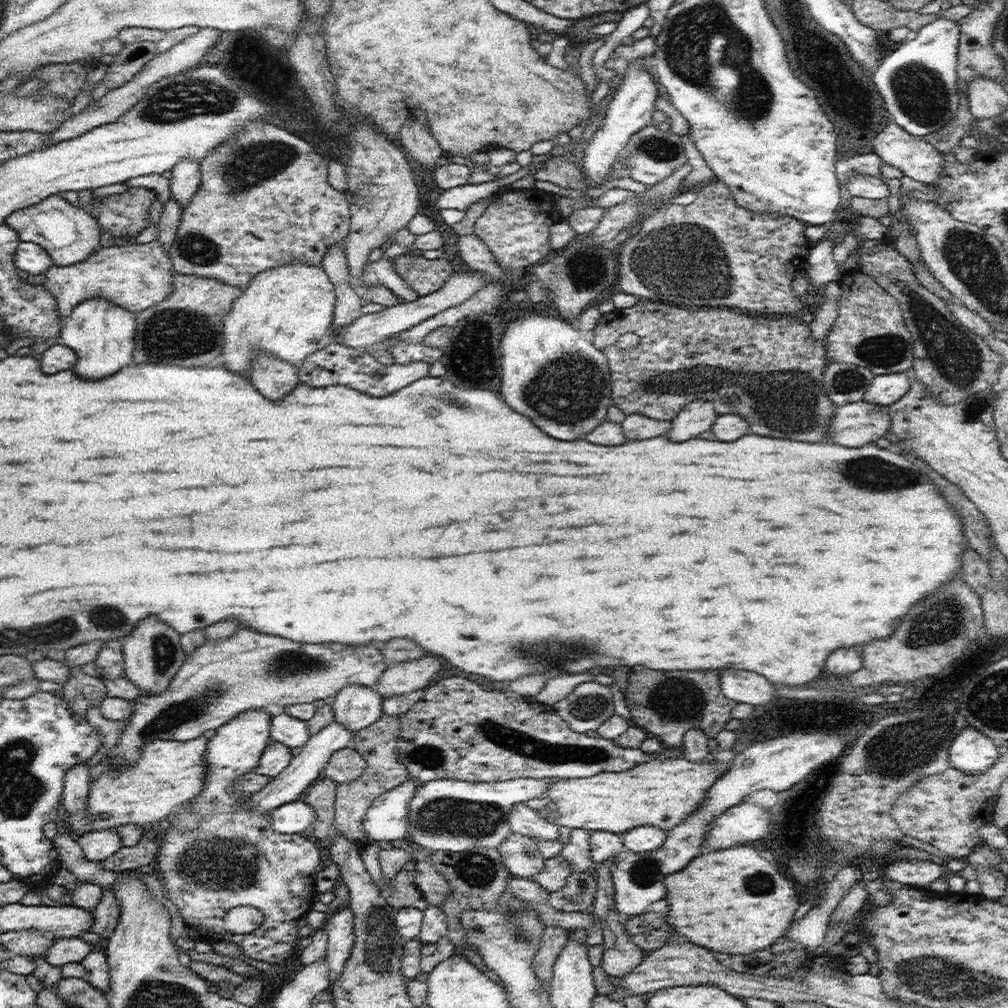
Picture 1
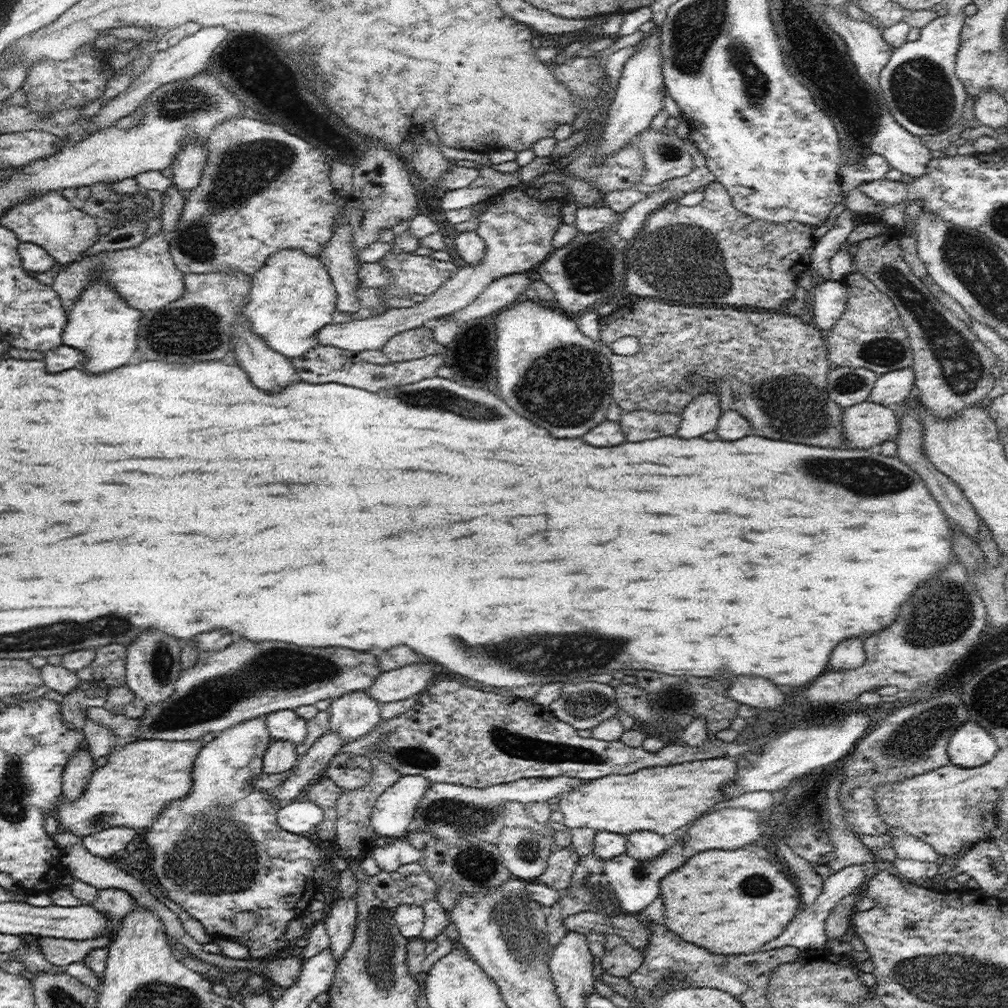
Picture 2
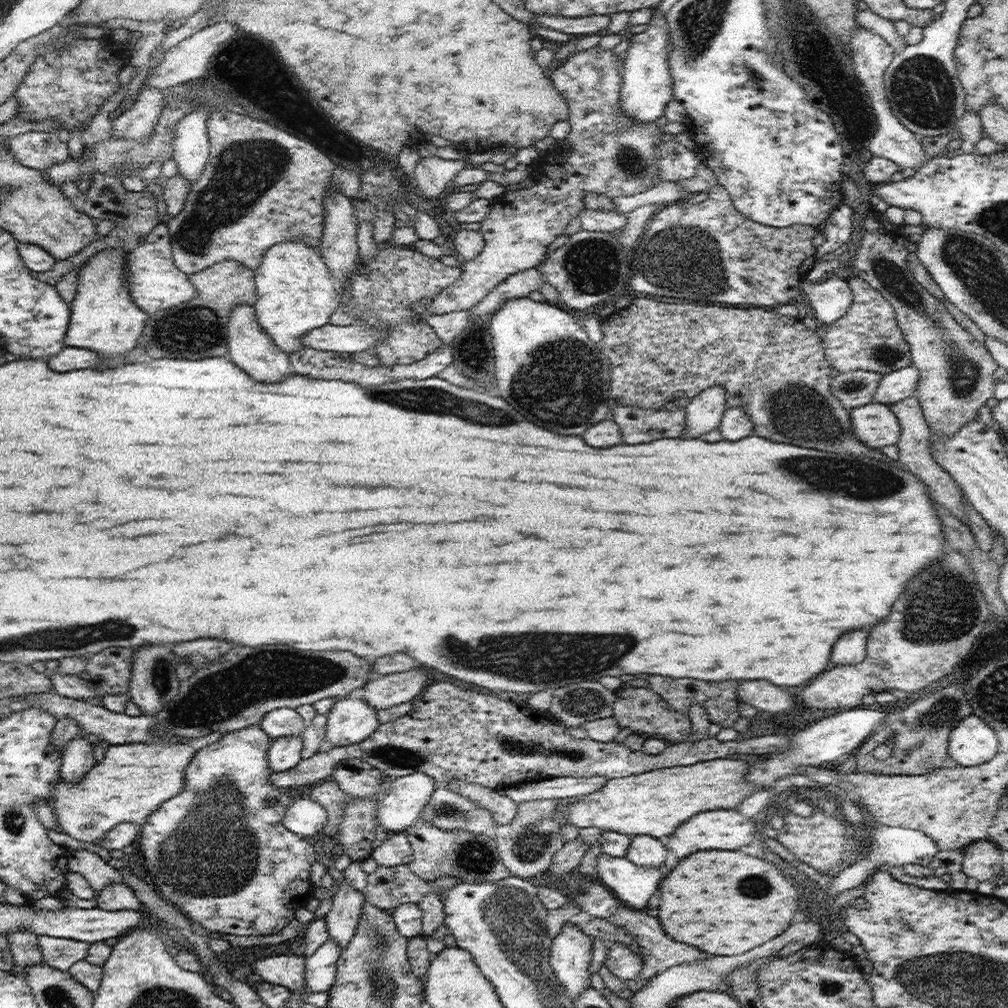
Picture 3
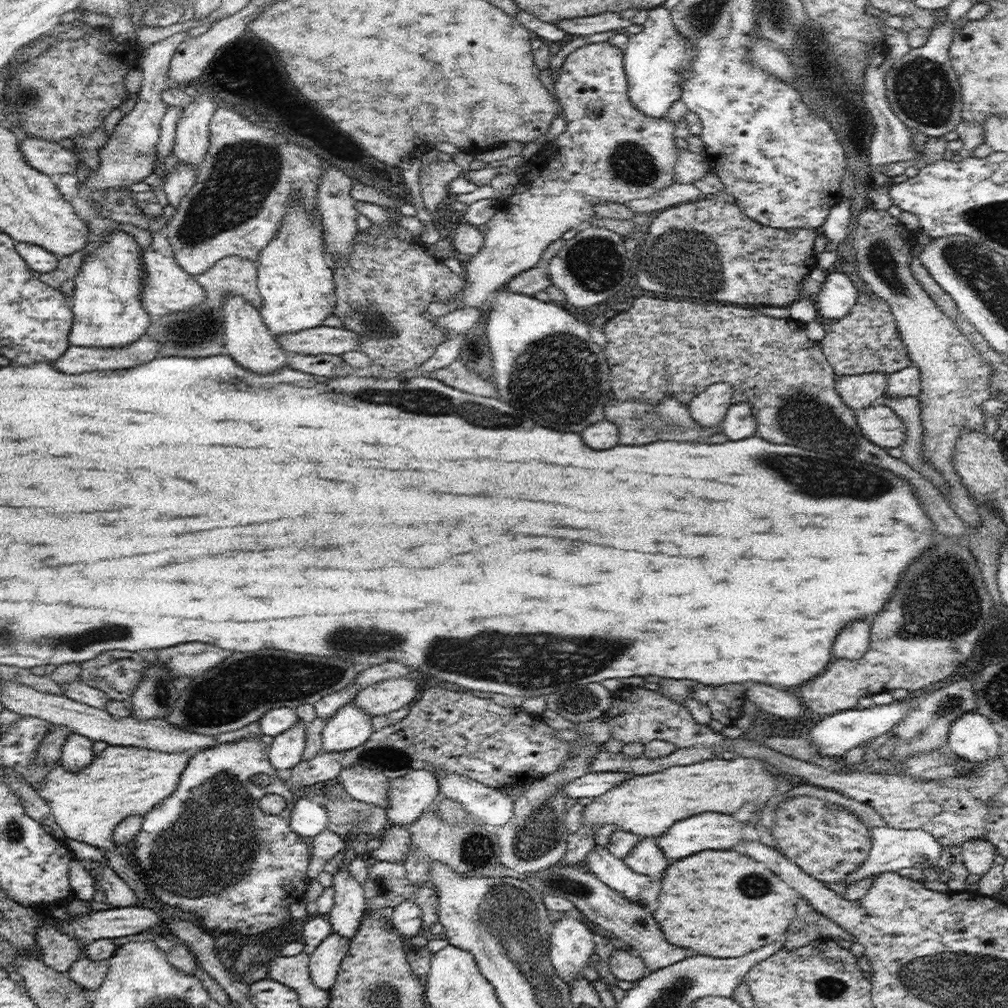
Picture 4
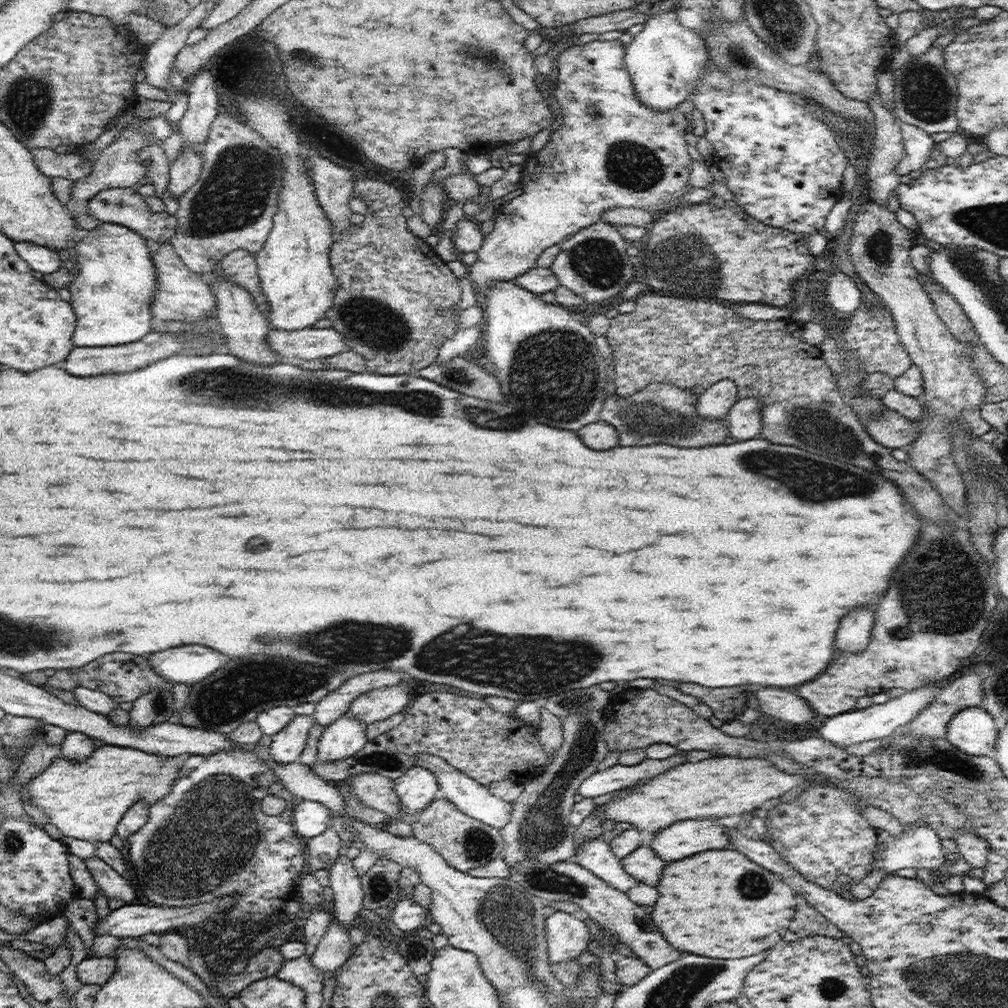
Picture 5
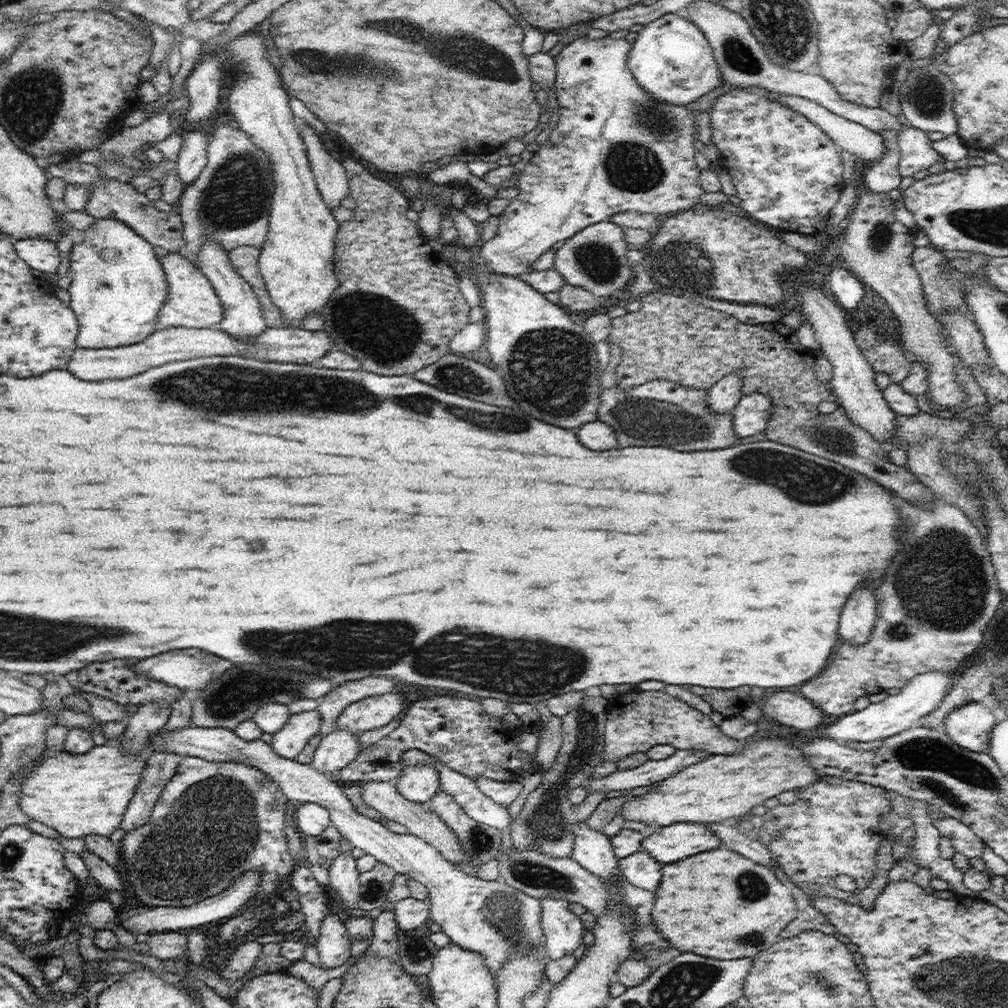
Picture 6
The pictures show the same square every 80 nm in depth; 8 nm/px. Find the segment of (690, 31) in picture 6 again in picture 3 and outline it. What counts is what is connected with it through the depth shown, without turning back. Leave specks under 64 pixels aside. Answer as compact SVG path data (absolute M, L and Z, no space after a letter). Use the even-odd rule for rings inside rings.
M653 8L654 16L648 24L648 28L642 33L632 36L632 42L625 52L625 60L622 62L624 71L622 74L622 87L620 87L621 105L625 113L634 122L648 124L655 122L660 116L666 114L666 104L674 99L672 90L672 76L670 76L668 53L670 40L668 40L668 28L666 28L666 13Z

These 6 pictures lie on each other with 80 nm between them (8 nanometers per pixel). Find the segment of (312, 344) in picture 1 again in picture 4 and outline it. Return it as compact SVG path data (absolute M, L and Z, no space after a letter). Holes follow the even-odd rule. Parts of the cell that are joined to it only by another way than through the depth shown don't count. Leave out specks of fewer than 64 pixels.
M296 195L274 238L260 251L257 288L263 300L260 312L268 330L279 336L324 324L336 306L333 267L326 252L321 217L311 215Z

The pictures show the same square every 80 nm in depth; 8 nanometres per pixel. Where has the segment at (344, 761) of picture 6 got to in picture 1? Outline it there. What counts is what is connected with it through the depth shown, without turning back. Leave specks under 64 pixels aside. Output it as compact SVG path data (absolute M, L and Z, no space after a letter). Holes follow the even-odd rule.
M349 684L331 700L335 721L356 733L374 724L383 713L383 698L376 688Z

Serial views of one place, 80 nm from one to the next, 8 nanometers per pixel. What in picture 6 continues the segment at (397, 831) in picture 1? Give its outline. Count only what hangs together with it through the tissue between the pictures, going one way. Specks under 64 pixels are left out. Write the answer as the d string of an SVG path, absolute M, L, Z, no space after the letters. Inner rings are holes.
M432 763L404 768L397 783L398 792L404 798L427 805L440 787L438 770L436 766L432 766Z

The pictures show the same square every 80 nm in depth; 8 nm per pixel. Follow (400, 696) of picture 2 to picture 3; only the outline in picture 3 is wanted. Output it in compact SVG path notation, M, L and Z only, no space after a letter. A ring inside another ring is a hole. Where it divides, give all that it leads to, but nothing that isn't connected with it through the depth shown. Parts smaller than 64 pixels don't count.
M419 667L406 672L375 676L364 687L363 699L376 711L411 701L427 688L426 672Z

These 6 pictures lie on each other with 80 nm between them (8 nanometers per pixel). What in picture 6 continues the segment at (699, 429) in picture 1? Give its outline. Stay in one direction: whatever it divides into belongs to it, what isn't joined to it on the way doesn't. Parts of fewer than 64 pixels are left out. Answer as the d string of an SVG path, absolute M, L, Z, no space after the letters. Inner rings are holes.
M734 371L709 388L707 405L715 413L731 413L743 395L743 376Z

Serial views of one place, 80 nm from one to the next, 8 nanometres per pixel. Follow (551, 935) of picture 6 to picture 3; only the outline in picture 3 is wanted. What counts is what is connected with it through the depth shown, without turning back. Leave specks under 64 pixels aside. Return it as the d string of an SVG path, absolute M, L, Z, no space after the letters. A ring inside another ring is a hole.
M570 922L564 923L559 935L553 938L549 963L551 964L554 975L558 978L560 984L562 984L566 996L570 998L570 1002L576 1002L576 998L580 994L584 994L586 988L591 987L588 968L592 958L592 945L593 942L590 935L587 935L578 925Z

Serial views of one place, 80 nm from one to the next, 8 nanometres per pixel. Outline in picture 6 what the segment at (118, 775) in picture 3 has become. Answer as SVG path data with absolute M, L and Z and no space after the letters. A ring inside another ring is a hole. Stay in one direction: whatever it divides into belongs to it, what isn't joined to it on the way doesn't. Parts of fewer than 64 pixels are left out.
M108 743L94 745L86 754L75 755L68 751L44 757L44 760L32 770L23 774L20 785L20 808L22 812L36 822L51 826L68 838L80 838L86 835L108 837L121 822L132 795L137 791L142 773L148 762L148 754L125 754L120 744Z

